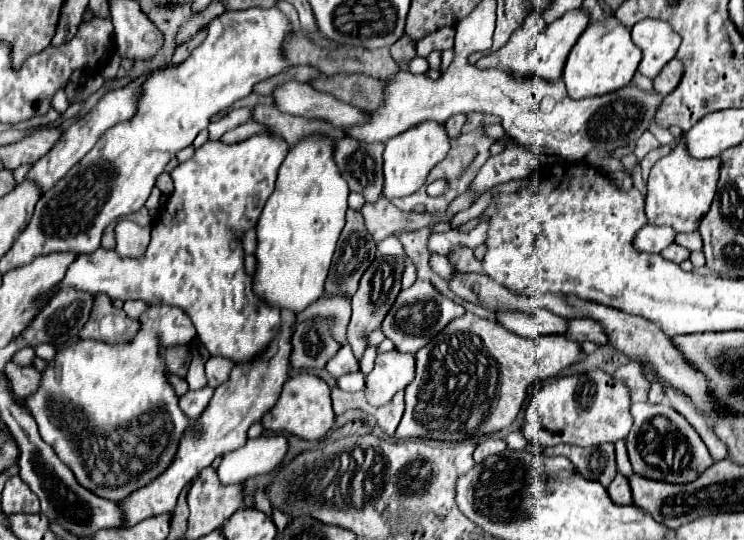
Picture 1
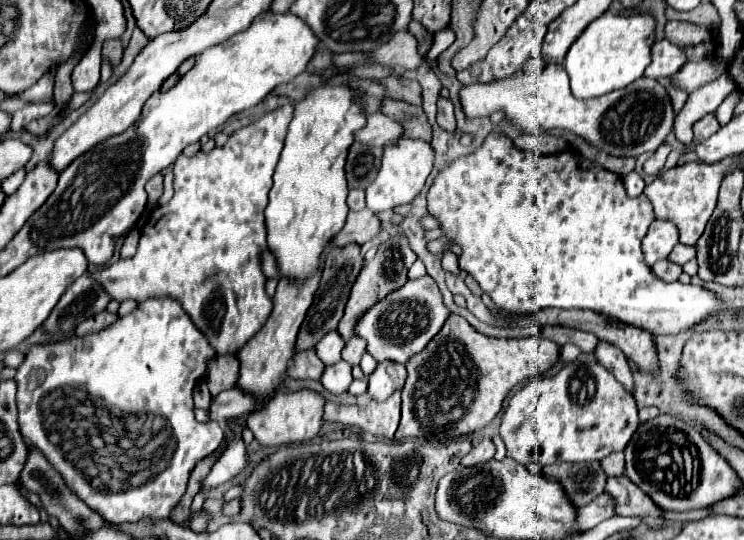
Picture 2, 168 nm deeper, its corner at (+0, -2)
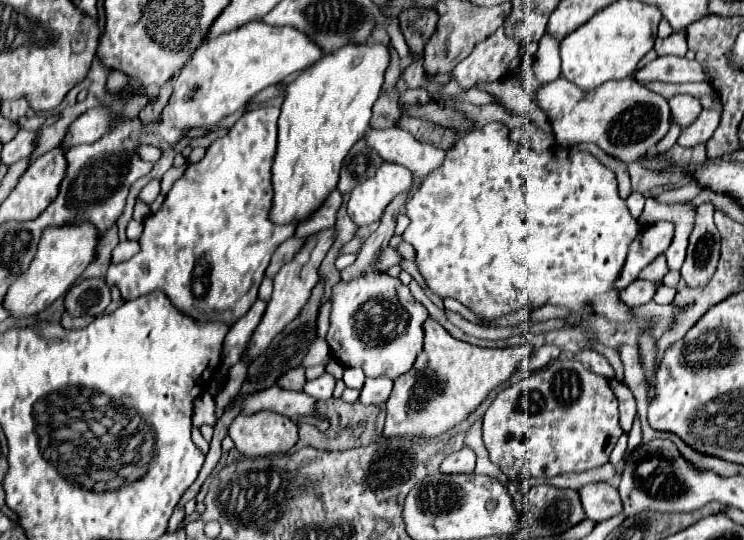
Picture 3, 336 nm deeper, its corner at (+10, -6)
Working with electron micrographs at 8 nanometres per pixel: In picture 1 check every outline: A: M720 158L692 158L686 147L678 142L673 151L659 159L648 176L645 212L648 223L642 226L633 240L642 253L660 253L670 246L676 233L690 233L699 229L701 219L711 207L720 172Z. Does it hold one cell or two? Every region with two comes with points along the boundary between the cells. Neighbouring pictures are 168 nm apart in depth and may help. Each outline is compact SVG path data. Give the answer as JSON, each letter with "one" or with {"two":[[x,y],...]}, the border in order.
{"A":{"two":[[647,223],[668,226],[676,232]]}}

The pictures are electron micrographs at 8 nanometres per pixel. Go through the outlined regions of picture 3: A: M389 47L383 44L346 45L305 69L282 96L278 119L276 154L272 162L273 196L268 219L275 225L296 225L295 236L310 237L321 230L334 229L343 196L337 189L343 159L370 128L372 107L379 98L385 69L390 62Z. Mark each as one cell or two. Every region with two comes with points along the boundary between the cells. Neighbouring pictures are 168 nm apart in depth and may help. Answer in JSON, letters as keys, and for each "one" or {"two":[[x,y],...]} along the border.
{"A":{"two":[[336,189],[316,211],[296,225]]}}

